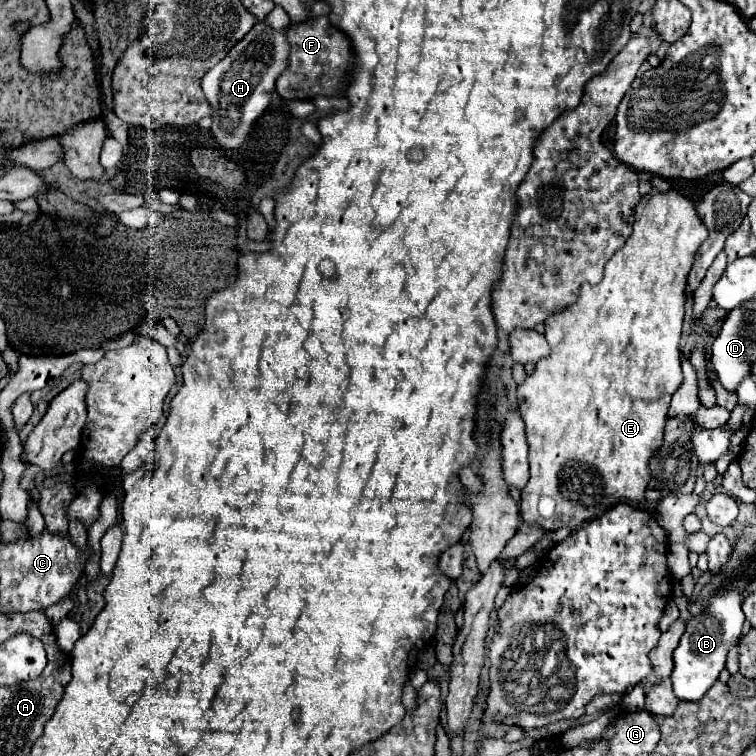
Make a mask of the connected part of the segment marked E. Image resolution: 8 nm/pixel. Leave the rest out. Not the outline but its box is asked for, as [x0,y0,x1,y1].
[517,185,707,531]

